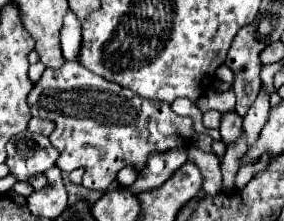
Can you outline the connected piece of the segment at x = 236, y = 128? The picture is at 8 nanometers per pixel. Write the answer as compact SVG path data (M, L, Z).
M235 111L223 113L219 131L221 131L221 137L223 137L225 143L235 141L235 137L239 137L239 133L241 133L241 117Z

